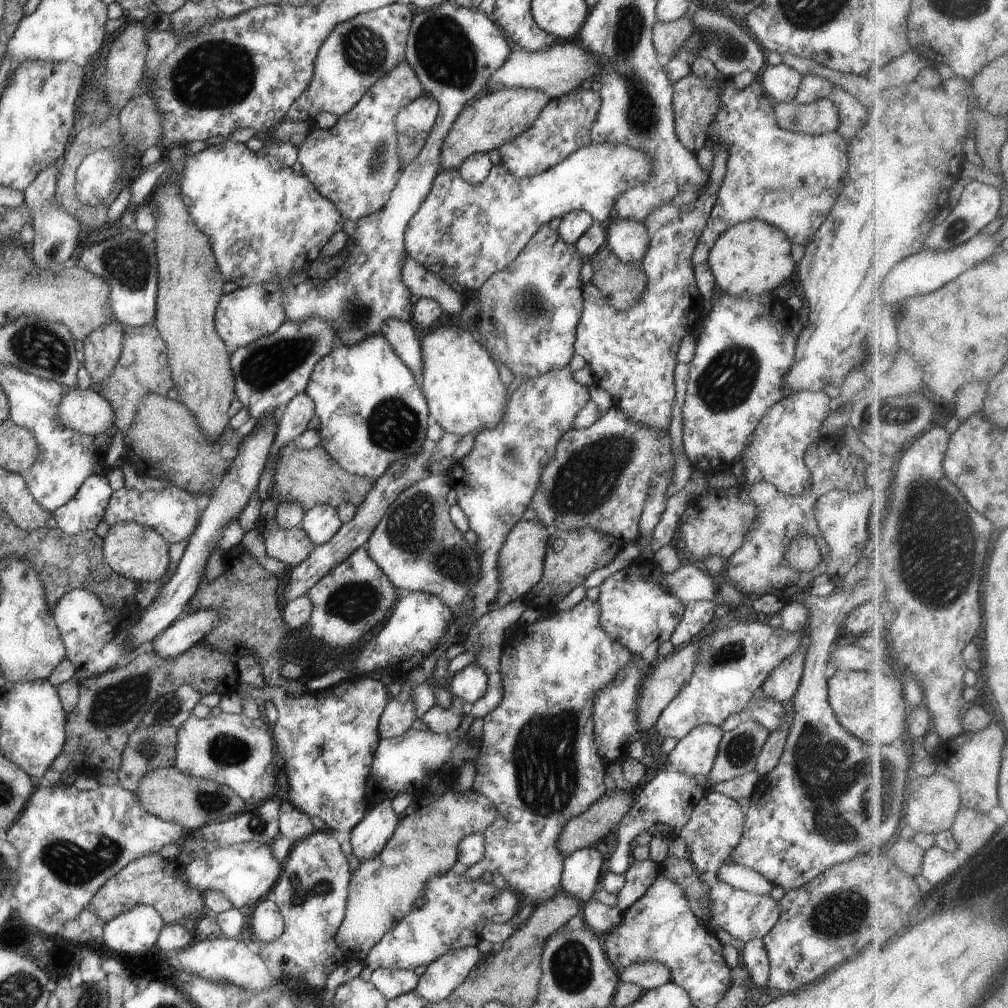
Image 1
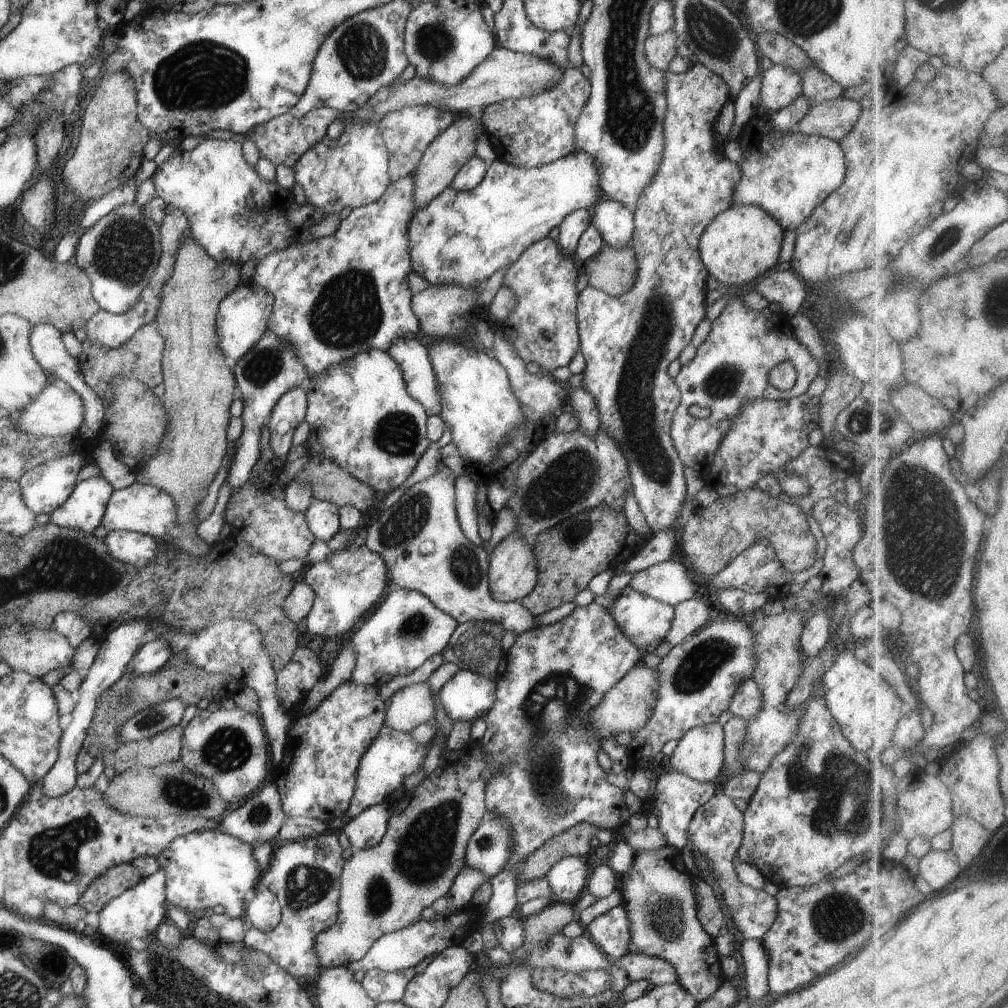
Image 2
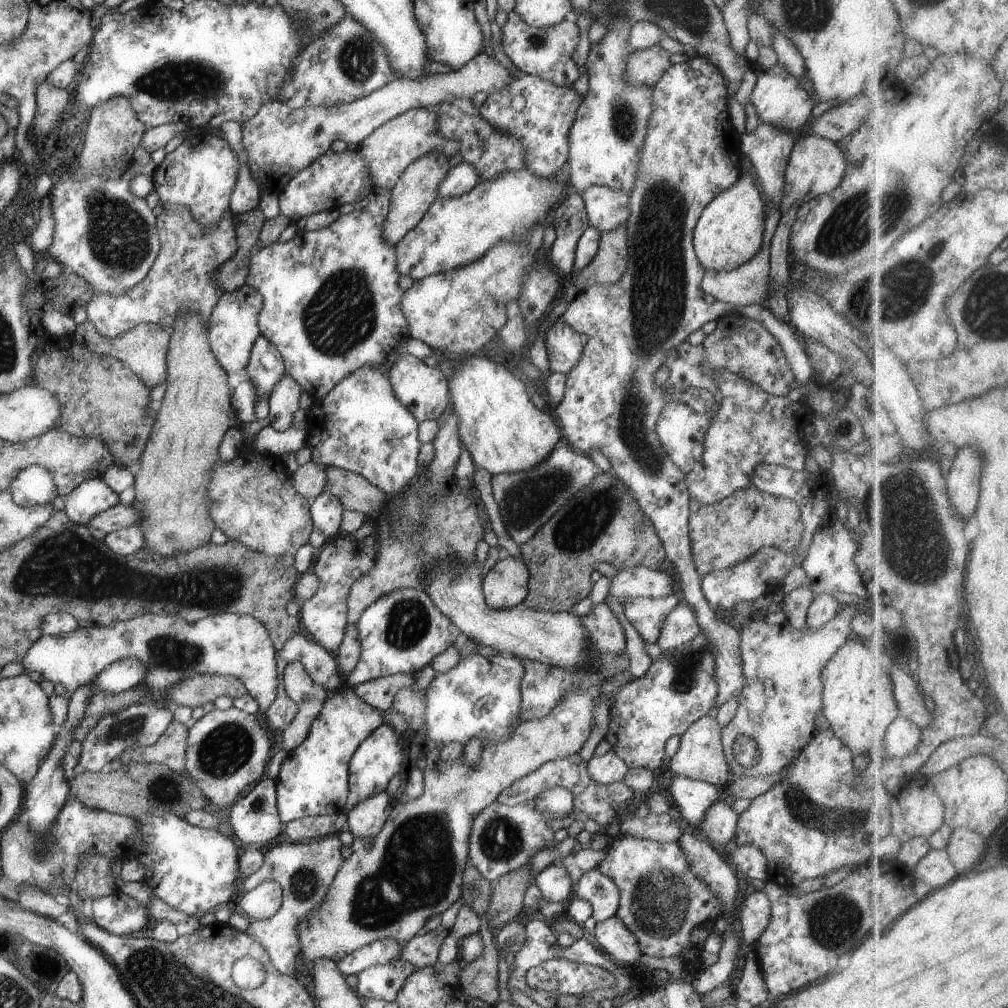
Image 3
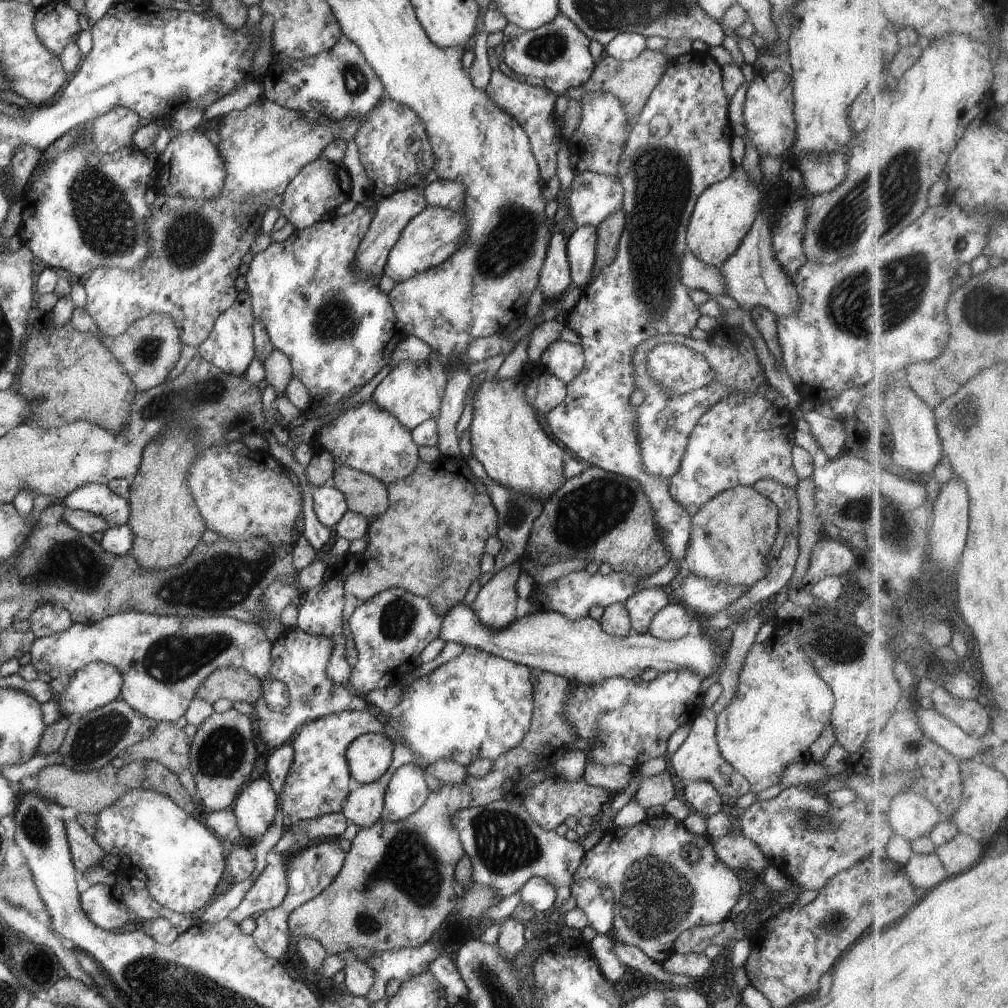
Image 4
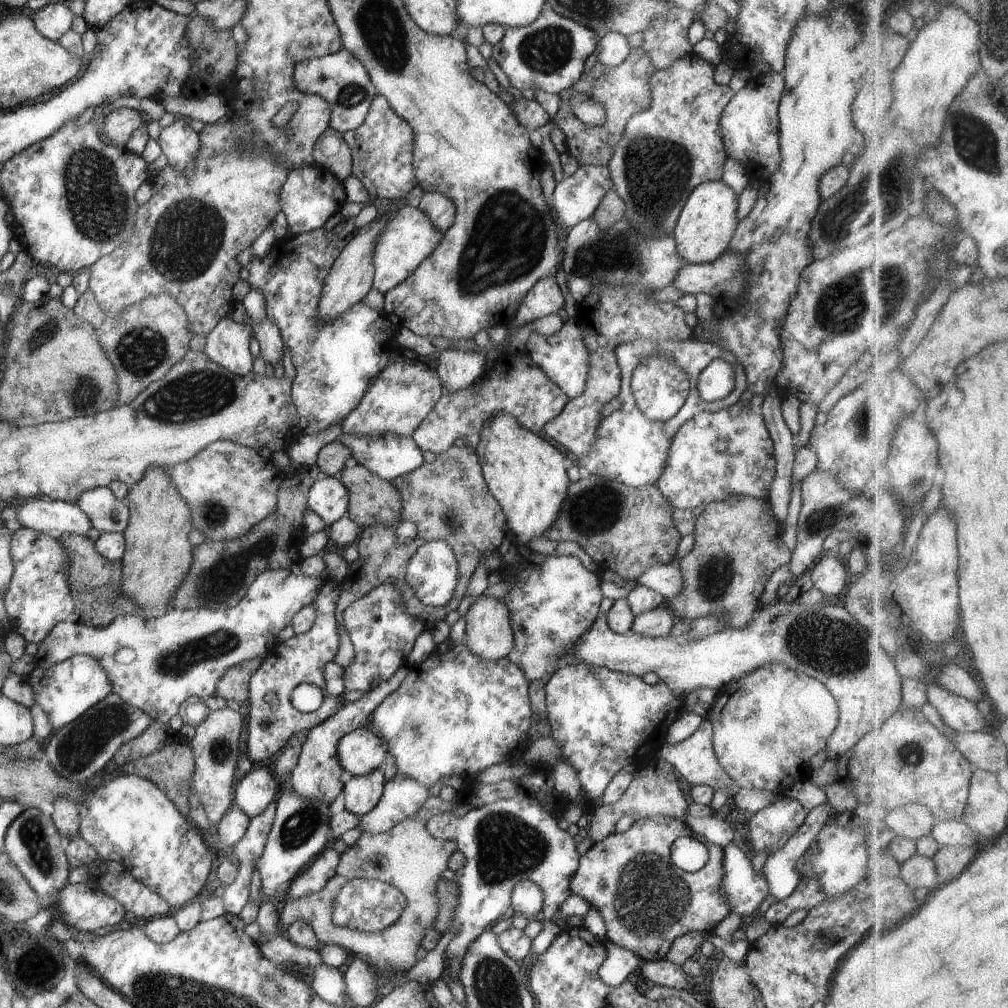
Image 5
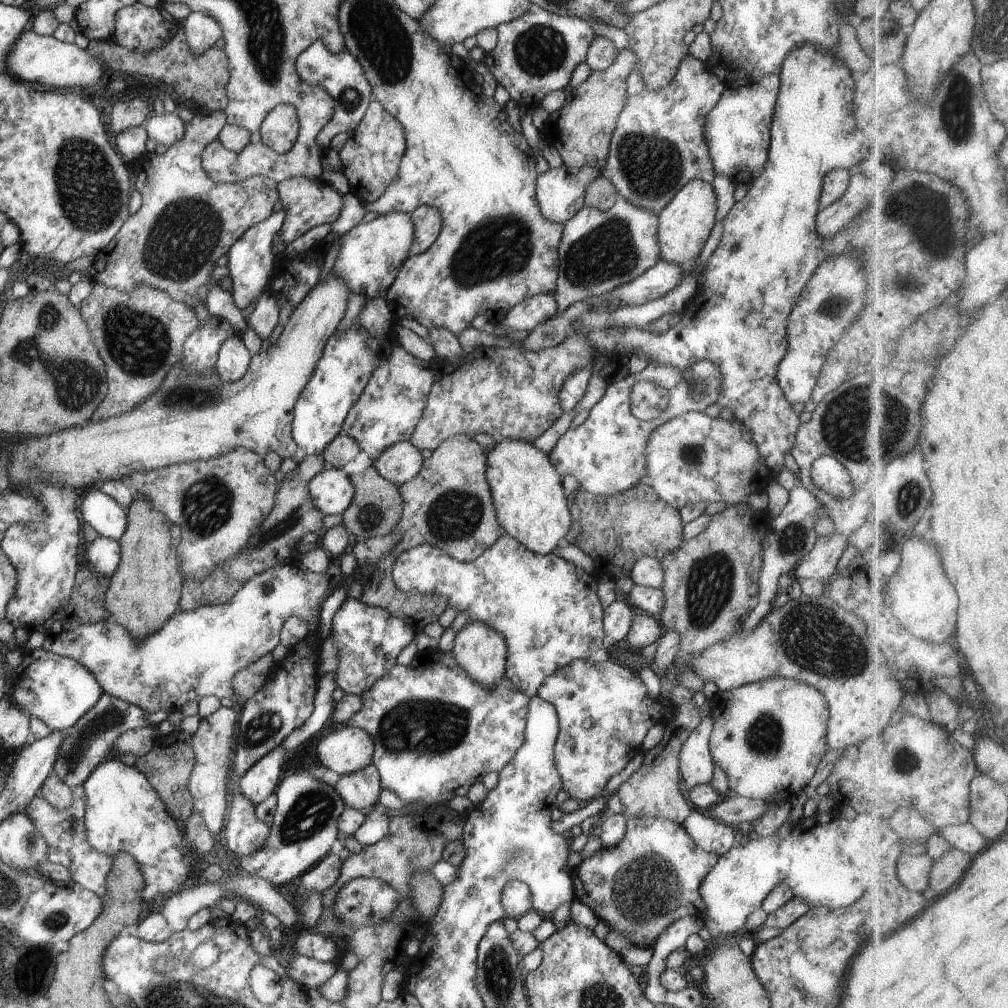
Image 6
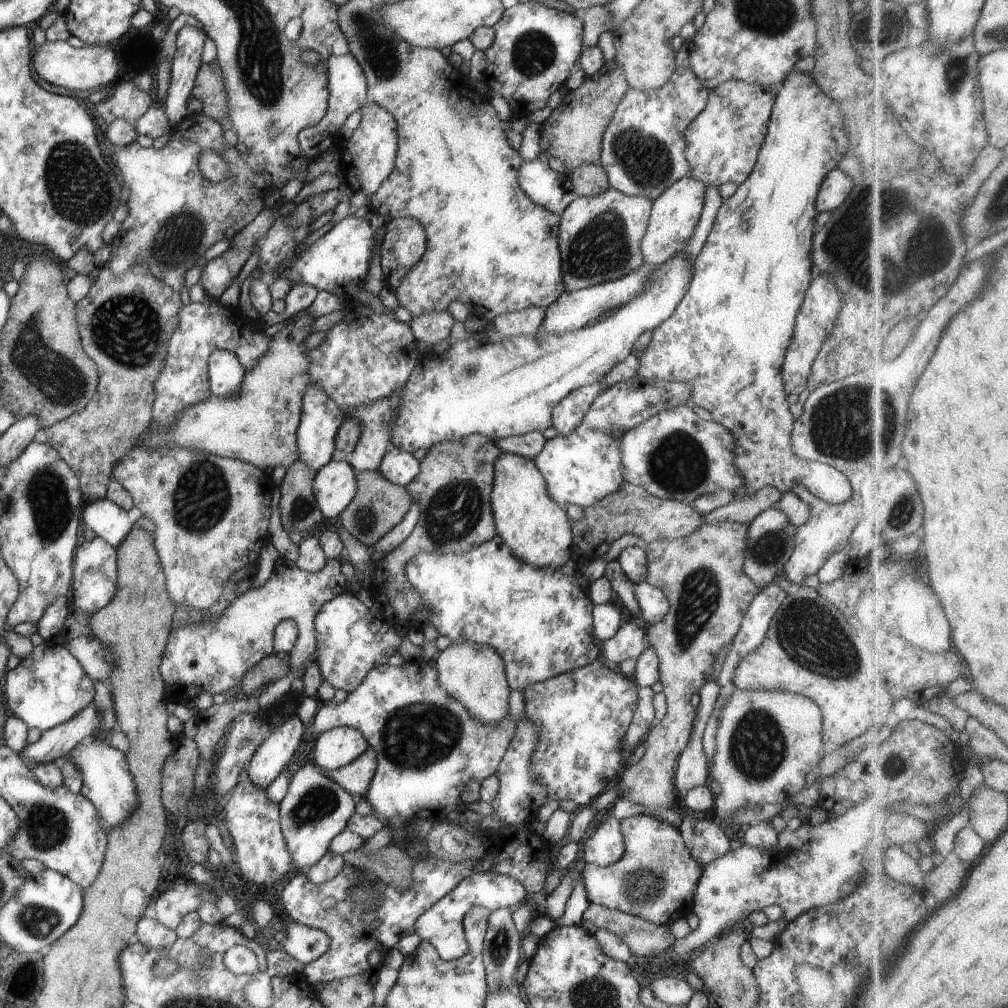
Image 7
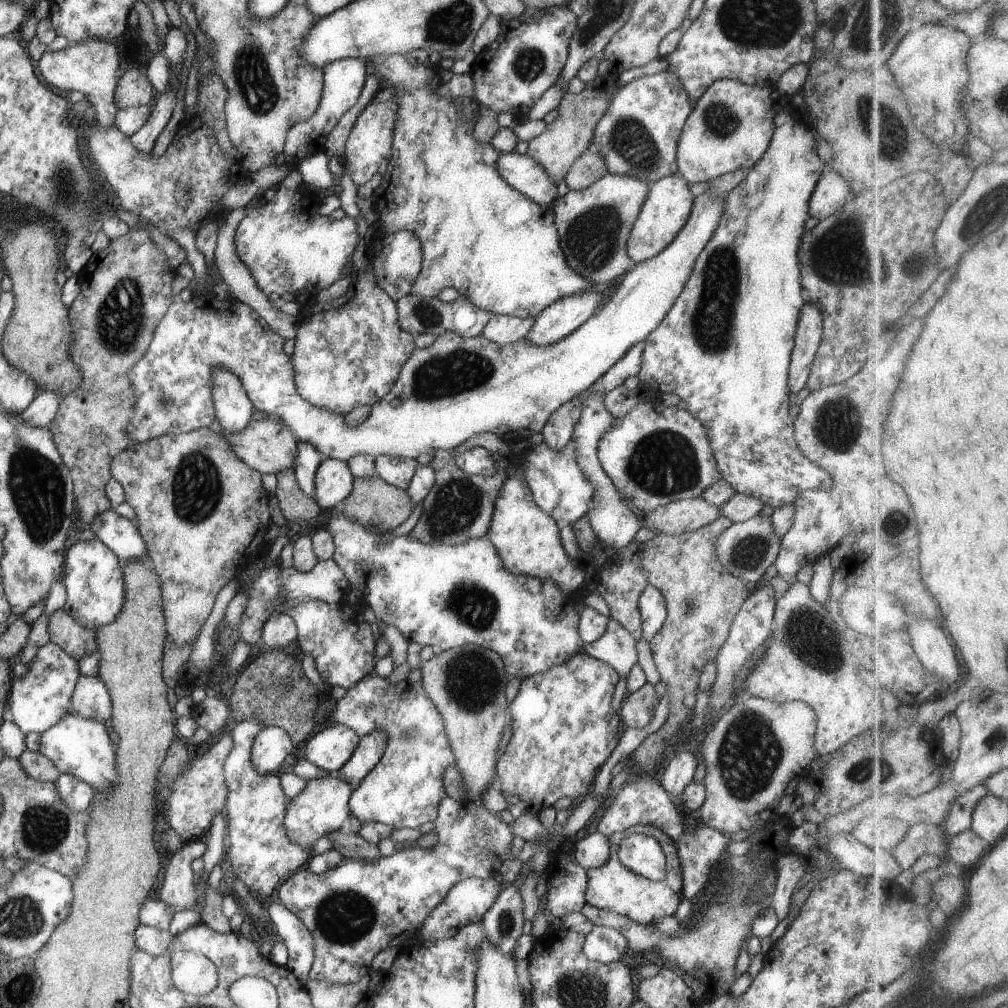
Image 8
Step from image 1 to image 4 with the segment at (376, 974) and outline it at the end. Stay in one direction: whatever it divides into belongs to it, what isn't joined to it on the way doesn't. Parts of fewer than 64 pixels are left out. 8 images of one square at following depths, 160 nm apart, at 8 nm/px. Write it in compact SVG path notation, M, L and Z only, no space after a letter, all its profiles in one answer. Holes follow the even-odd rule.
M351 949L338 955L345 962L344 986L346 986L346 990L357 997L368 995L375 983L375 970L371 967L371 964L368 961L357 960Z

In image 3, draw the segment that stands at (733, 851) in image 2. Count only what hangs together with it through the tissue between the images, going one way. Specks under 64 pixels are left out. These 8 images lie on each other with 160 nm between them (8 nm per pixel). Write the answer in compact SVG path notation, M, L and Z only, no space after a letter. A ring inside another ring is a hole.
M722 798L705 810L703 821L696 829L720 850L734 838L738 821L739 815ZM752 891L744 898L740 906L740 934L742 942L754 945L758 937L764 932L771 919L771 902L764 891Z

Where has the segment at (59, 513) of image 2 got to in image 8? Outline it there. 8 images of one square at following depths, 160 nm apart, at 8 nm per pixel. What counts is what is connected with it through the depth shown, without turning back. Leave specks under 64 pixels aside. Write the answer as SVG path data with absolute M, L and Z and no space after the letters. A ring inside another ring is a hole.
M114 509L102 512L89 523L95 538L105 544L122 562L141 560L150 564L144 539L137 527Z

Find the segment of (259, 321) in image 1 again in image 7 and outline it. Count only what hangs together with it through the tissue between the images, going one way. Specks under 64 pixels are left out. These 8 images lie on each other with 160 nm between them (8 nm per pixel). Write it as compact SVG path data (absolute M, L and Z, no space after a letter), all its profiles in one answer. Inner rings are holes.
M216 349L209 356L207 378L212 395L235 395L241 387L245 368L235 352Z

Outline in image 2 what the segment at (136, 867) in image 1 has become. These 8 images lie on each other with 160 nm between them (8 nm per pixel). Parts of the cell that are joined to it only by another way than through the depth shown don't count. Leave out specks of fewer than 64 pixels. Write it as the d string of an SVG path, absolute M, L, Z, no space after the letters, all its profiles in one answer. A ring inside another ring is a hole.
M121 863L108 868L82 892L78 905L87 912L100 913L102 908L120 894L143 880L140 872L130 863Z

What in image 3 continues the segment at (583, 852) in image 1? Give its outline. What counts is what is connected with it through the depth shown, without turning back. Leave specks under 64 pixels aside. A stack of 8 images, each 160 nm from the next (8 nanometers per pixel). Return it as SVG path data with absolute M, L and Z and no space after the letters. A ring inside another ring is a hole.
M557 862L544 868L535 876L533 882L542 891L543 898L548 898L552 902L566 904L572 898L573 880L568 871Z

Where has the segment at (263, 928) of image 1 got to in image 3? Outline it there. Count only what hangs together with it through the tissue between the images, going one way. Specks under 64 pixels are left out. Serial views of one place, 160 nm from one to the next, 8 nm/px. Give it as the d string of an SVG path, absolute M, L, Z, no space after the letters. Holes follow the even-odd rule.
M266 881L244 892L238 904L240 904L240 910L249 916L250 920L264 921L278 912L282 899L282 887L277 882Z

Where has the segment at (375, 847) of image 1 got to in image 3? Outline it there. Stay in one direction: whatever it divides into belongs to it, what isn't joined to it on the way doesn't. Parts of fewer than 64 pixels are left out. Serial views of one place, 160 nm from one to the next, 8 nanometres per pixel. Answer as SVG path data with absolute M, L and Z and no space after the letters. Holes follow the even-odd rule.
M386 792L376 793L361 800L345 814L346 829L358 838L367 839L376 836L386 824L393 802Z

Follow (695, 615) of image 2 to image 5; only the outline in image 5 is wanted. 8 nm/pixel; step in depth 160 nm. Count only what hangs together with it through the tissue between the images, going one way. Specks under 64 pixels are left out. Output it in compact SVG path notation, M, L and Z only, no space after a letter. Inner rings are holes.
M665 603L658 608L636 615L631 626L631 632L650 638L668 637L670 630L678 621L675 612Z

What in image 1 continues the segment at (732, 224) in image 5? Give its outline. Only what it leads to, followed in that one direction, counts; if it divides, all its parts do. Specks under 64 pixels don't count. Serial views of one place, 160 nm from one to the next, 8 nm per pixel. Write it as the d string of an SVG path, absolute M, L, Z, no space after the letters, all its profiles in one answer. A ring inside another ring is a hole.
M752 219L726 229L713 244L708 264L722 292L733 297L753 299L766 295L792 276L796 263L791 255L792 243L779 228Z

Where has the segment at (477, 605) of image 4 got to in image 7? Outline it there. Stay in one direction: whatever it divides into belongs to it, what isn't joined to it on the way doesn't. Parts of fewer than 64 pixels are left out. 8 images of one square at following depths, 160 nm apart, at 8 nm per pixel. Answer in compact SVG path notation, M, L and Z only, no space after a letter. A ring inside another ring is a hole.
M452 642L433 662L437 679L449 696L458 700L473 716L487 725L498 724L509 714L509 687L502 657L489 644L475 642Z

